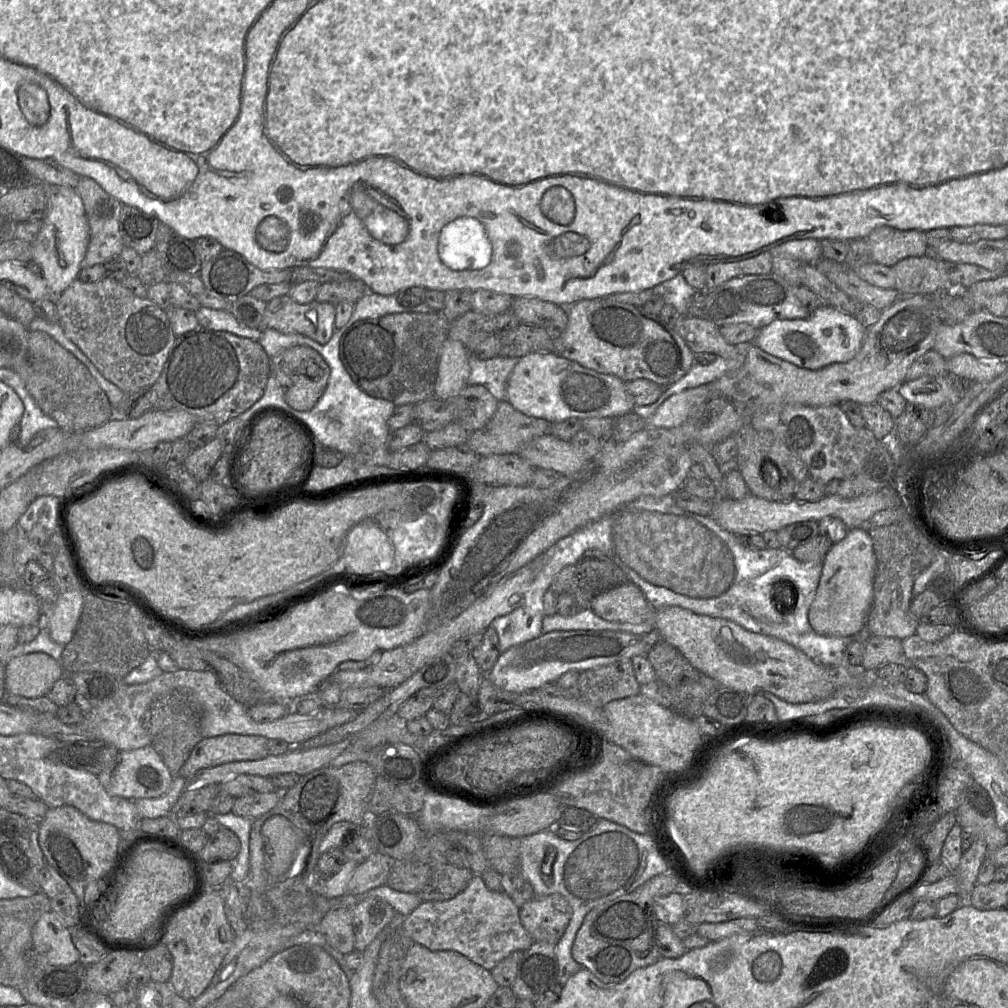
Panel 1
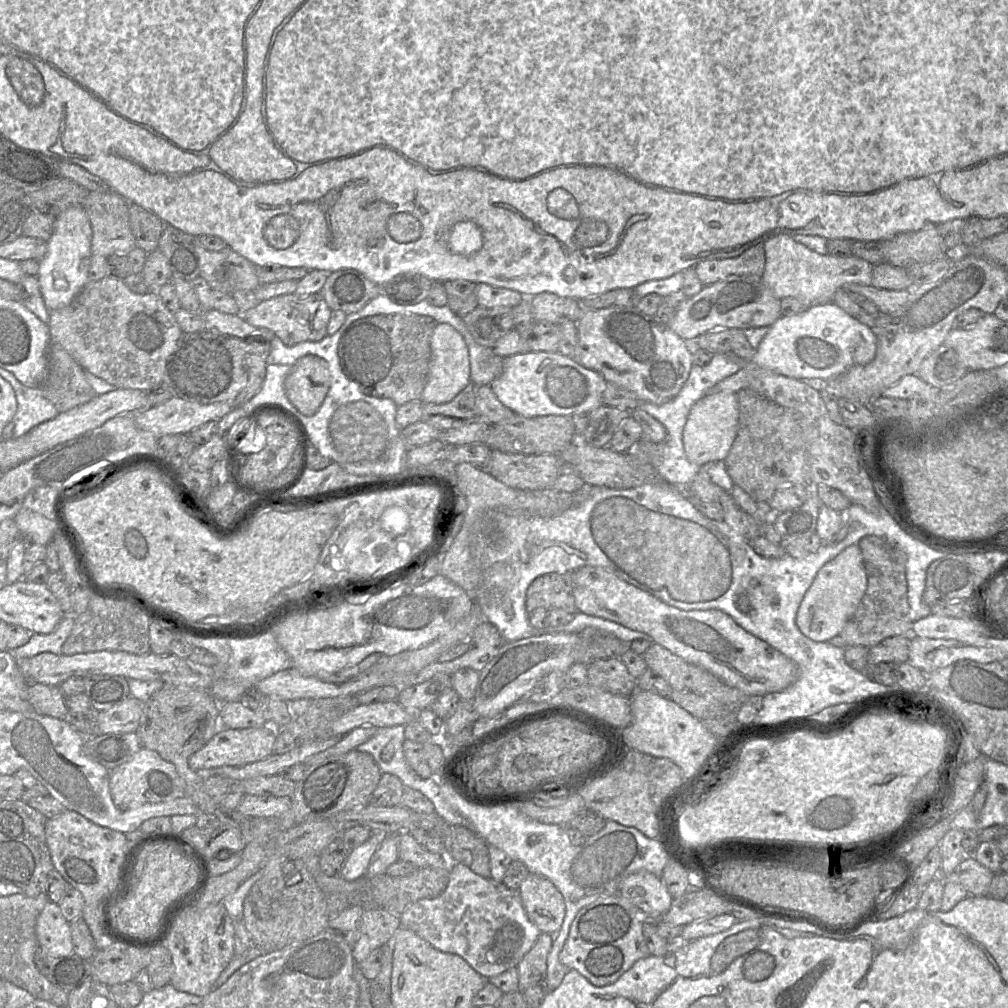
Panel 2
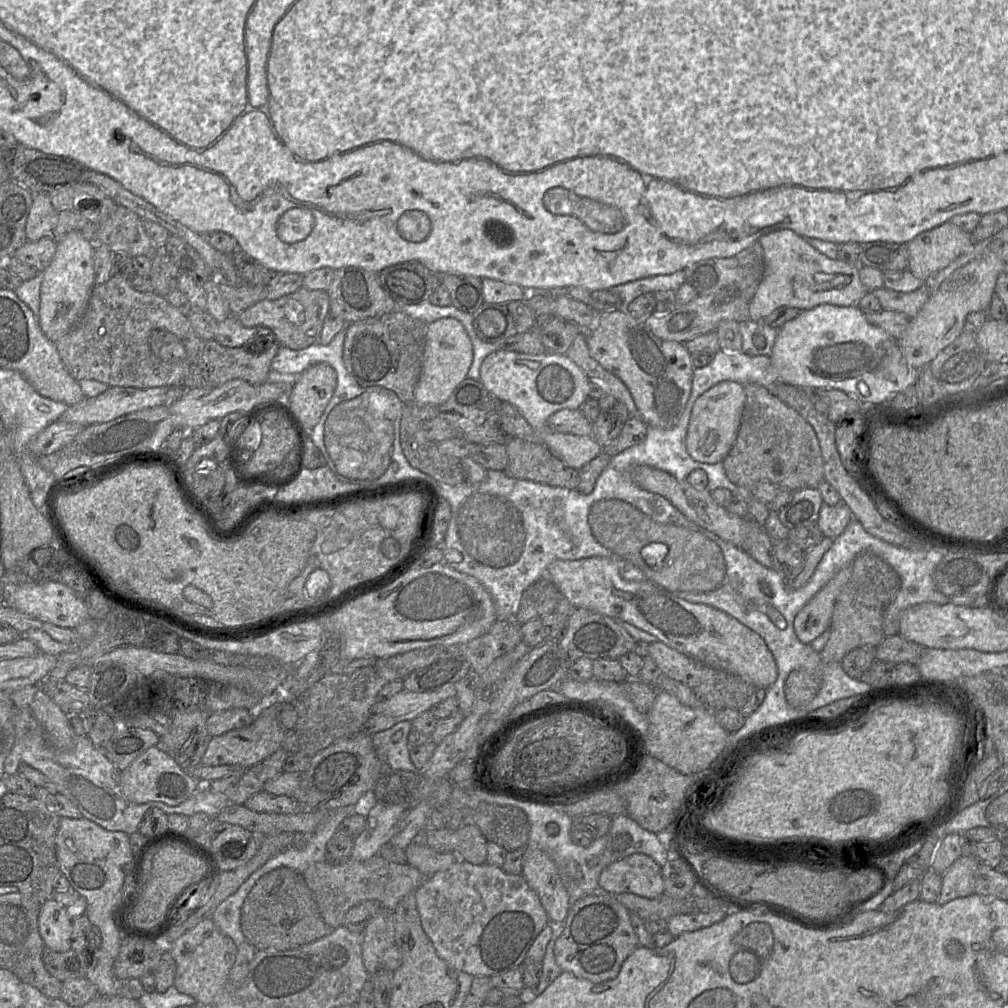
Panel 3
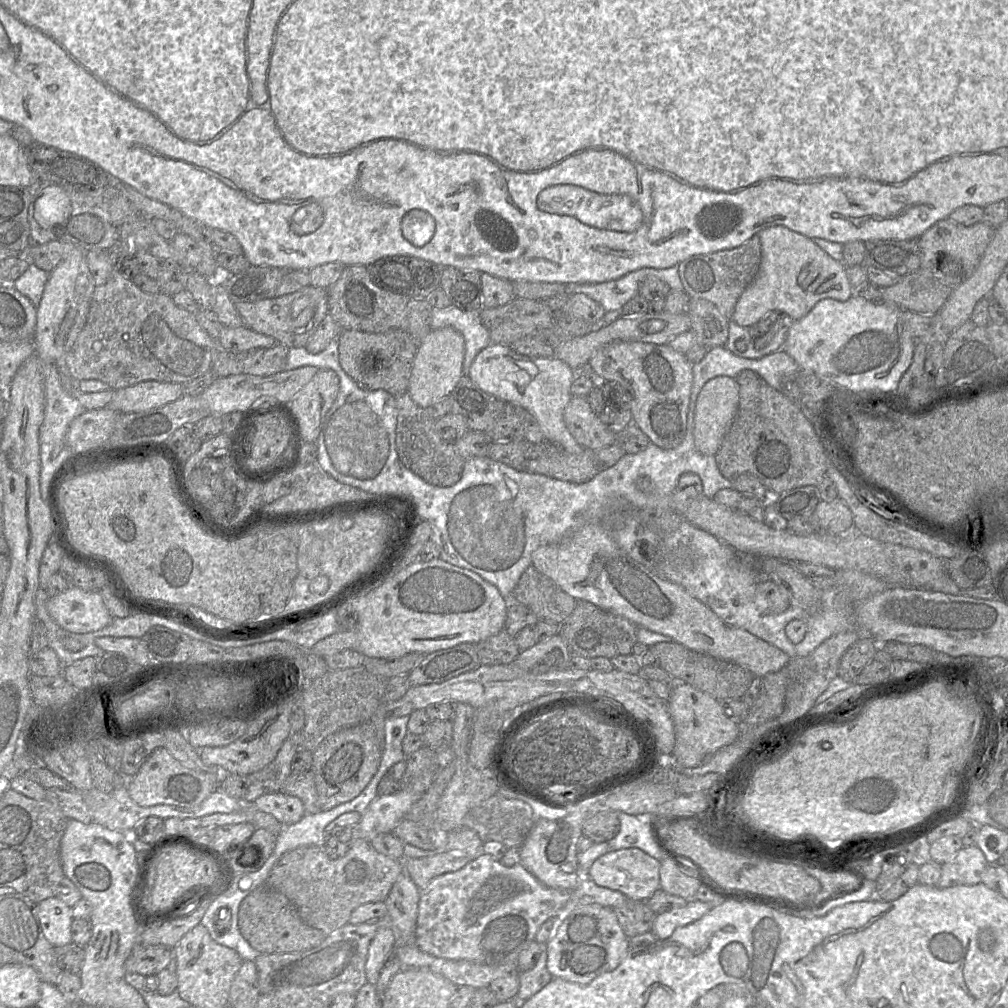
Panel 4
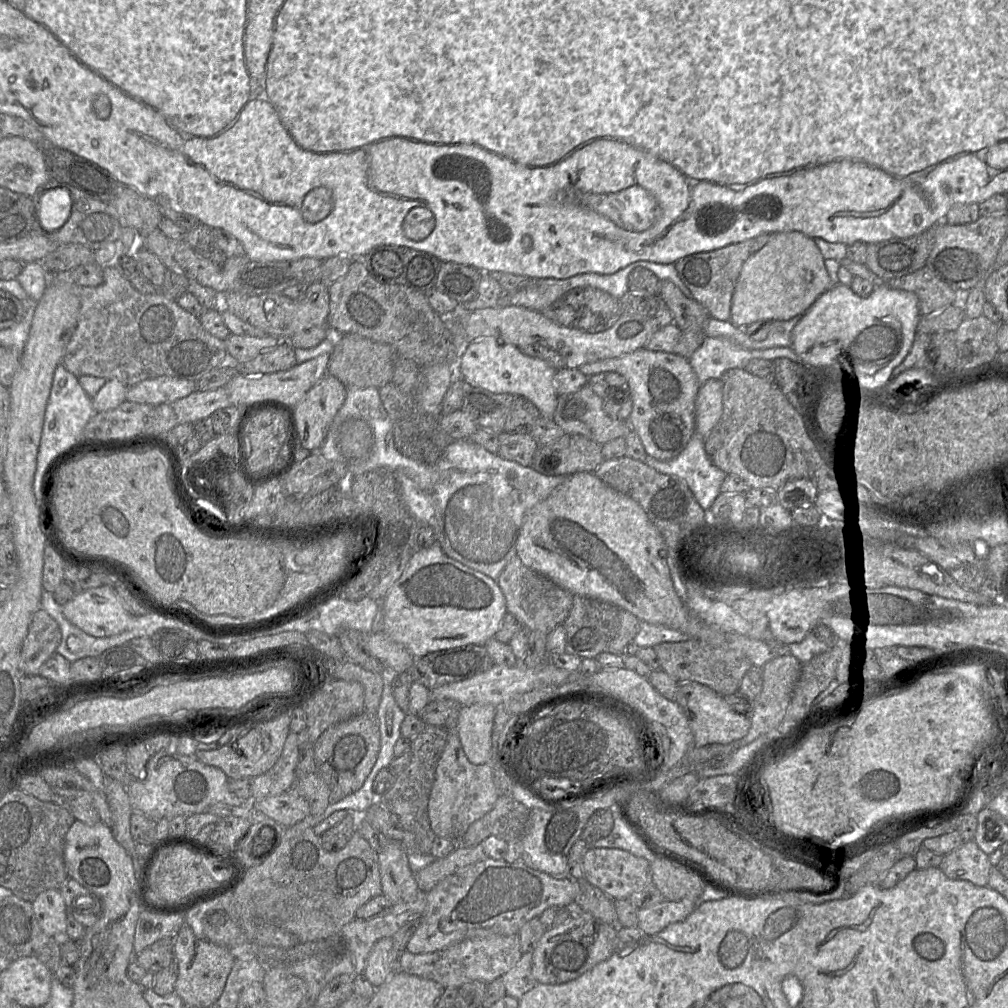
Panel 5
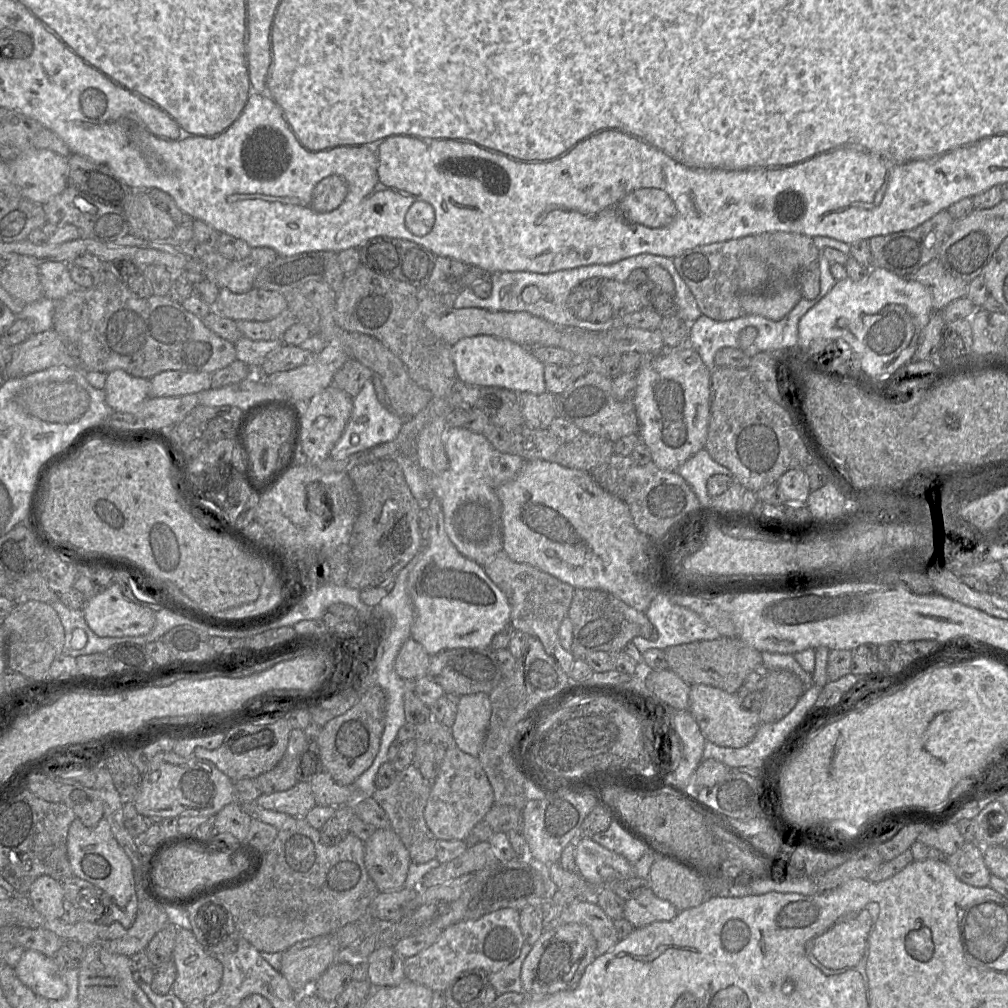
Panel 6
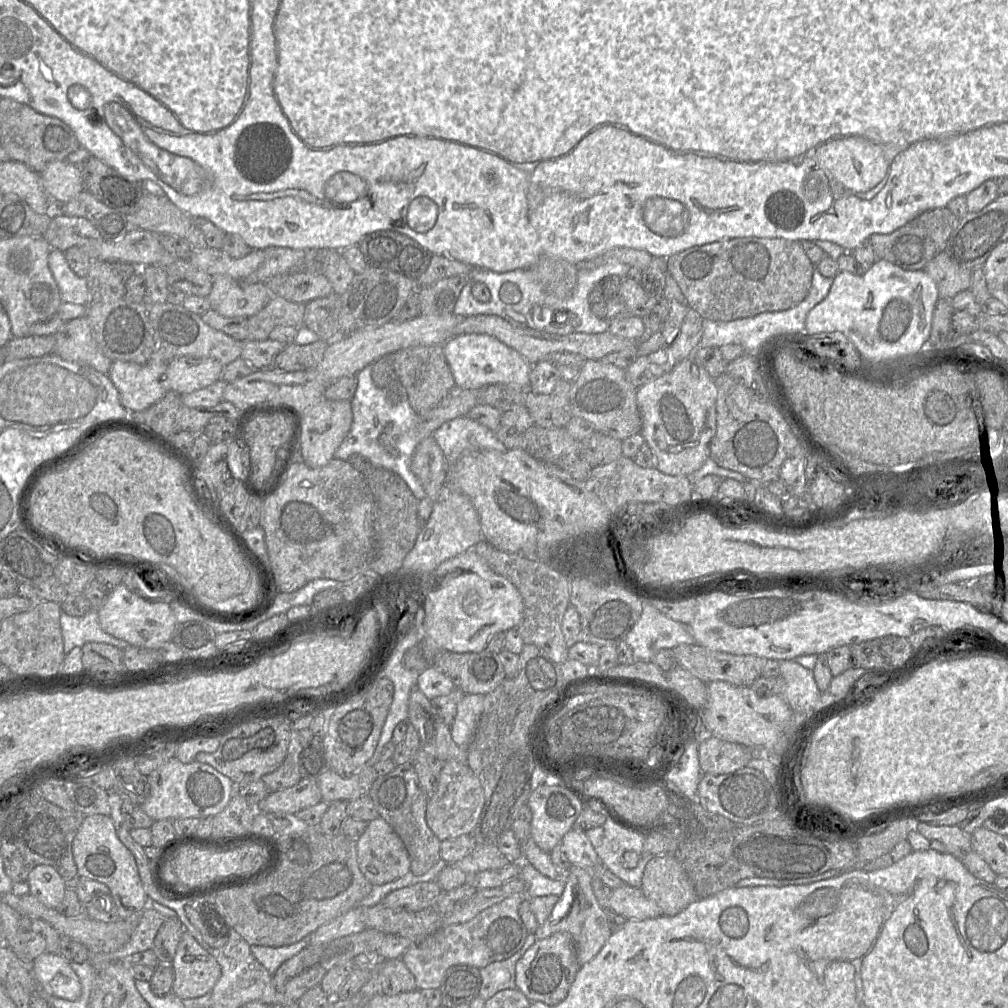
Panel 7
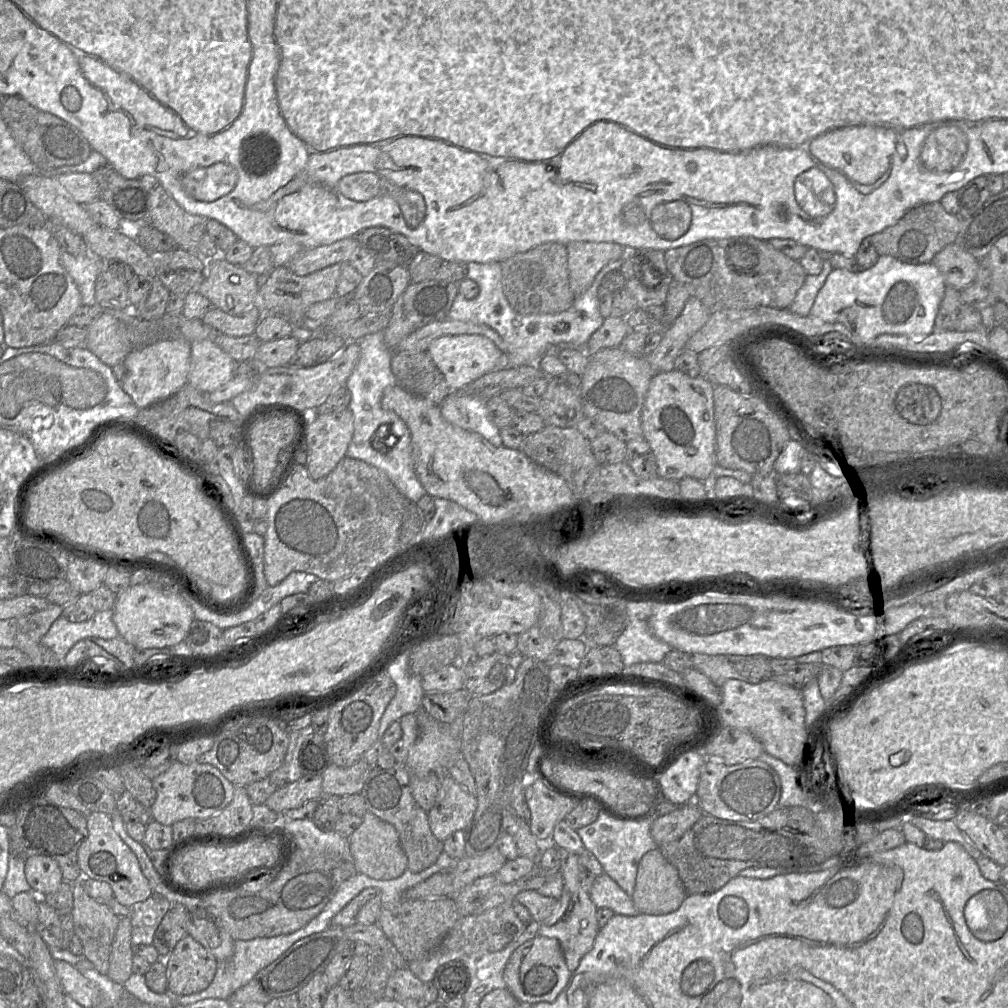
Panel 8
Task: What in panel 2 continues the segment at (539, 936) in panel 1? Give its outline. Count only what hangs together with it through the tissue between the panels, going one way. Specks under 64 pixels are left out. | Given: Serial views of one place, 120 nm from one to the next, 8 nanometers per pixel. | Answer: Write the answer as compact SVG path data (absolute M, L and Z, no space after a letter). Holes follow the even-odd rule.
M529 873L519 892L529 919L542 933L560 930L566 913L565 901L549 879Z

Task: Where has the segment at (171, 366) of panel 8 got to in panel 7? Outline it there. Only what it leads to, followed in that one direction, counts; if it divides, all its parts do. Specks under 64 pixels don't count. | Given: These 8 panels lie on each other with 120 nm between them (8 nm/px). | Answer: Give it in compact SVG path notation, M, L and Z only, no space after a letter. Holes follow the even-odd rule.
M113 361L109 378L119 392L121 404L130 413L148 409L168 392L168 362L139 365Z

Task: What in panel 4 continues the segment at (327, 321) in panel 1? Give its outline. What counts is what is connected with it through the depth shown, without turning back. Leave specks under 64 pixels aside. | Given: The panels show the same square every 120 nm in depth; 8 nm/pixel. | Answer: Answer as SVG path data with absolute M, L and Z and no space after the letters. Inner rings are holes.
M312 285L283 296L234 305L246 327L257 333L271 336L278 344L288 348L305 347L320 322L329 313L327 288Z

